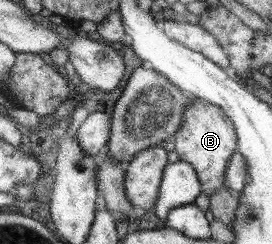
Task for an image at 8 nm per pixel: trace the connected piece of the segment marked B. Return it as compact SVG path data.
M195 98L185 107L183 123L175 133L174 151L180 161L188 162L202 183L202 194L210 195L213 191L224 188L224 172L231 156L237 149L237 135L234 123L219 107Z

